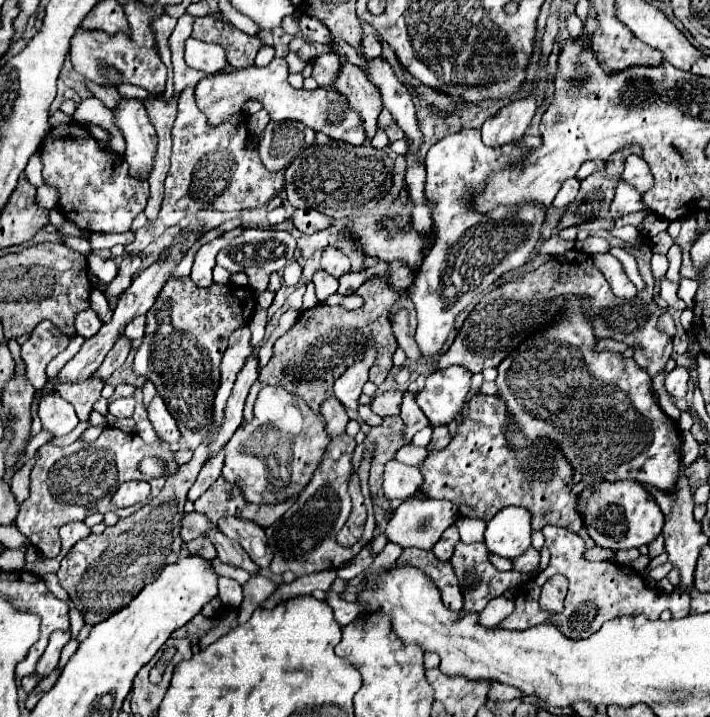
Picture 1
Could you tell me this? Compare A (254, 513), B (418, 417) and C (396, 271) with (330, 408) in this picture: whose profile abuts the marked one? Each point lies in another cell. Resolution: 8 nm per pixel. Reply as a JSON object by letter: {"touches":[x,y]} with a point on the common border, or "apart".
{"A":"apart","B":"apart","C":{"touches":[323,402]}}

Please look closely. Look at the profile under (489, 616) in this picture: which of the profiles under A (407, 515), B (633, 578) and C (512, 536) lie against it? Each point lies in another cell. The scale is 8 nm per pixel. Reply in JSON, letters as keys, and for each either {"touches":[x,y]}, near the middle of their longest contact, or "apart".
{"A":"apart","B":{"touches":[508,615]},"C":"apart"}

